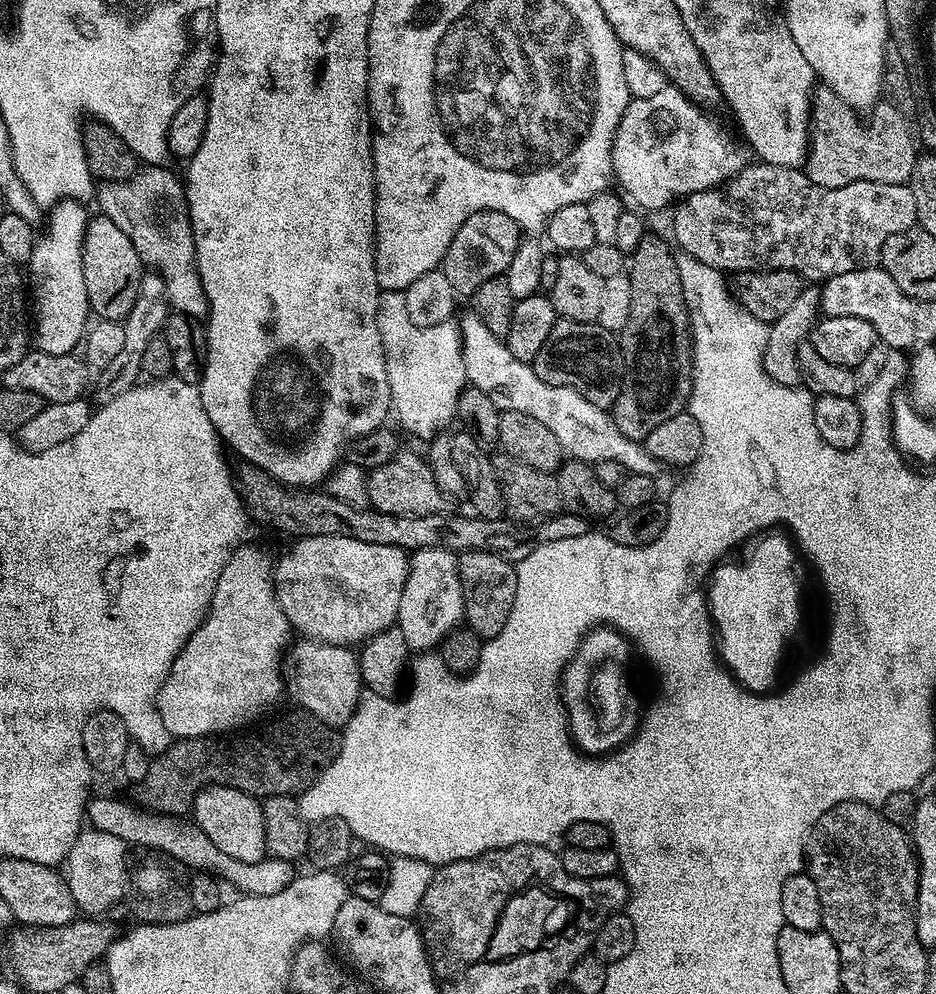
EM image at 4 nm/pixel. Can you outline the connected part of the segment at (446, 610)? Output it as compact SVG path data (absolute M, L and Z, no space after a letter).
M437 547L415 549L408 562L408 577L406 586L402 586L402 602L398 602L396 619L409 649L435 649L463 620L464 591L460 585L457 553Z

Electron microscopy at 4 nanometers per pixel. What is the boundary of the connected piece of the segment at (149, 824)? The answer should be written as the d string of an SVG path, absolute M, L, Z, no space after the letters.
M93 795L86 805L86 820L93 829L102 834L114 834L114 838L122 838L122 842L126 846L132 844L136 848L148 848L144 850L155 850L157 853L170 856L173 860L180 861L181 864L192 870L203 870L217 878L225 885L233 884L237 888L237 893L252 895L272 895L278 893L283 887L286 887L294 877L292 871L293 865L285 860L273 858L265 858L258 862L246 863L238 862L236 858L230 858L230 854L222 854L222 850L218 850L218 846L214 846L214 842L210 842L210 838L206 838L206 834L194 822L187 824L187 819L177 818L175 816L166 816L163 814L156 815L147 810L139 810L131 808L128 804L123 804L120 800L111 800L108 796Z

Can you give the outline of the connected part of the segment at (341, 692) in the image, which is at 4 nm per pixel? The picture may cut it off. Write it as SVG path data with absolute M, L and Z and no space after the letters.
M300 638L291 645L292 673L287 673L286 680L290 685L290 696L297 700L299 707L324 724L343 726L354 714L360 701L362 681L360 679L360 661L351 647L342 644L321 644L319 640Z

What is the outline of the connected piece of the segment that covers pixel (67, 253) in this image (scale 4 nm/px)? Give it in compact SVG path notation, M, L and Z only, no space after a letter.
M60 200L51 205L48 216L48 229L37 239L32 256L27 262L26 271L32 275L30 285L35 289L38 306L34 310L34 344L39 351L46 354L67 356L75 353L81 347L90 324L90 309L88 295L86 294L86 278L82 270L82 246L88 225L89 213L84 213L85 205L78 200Z

